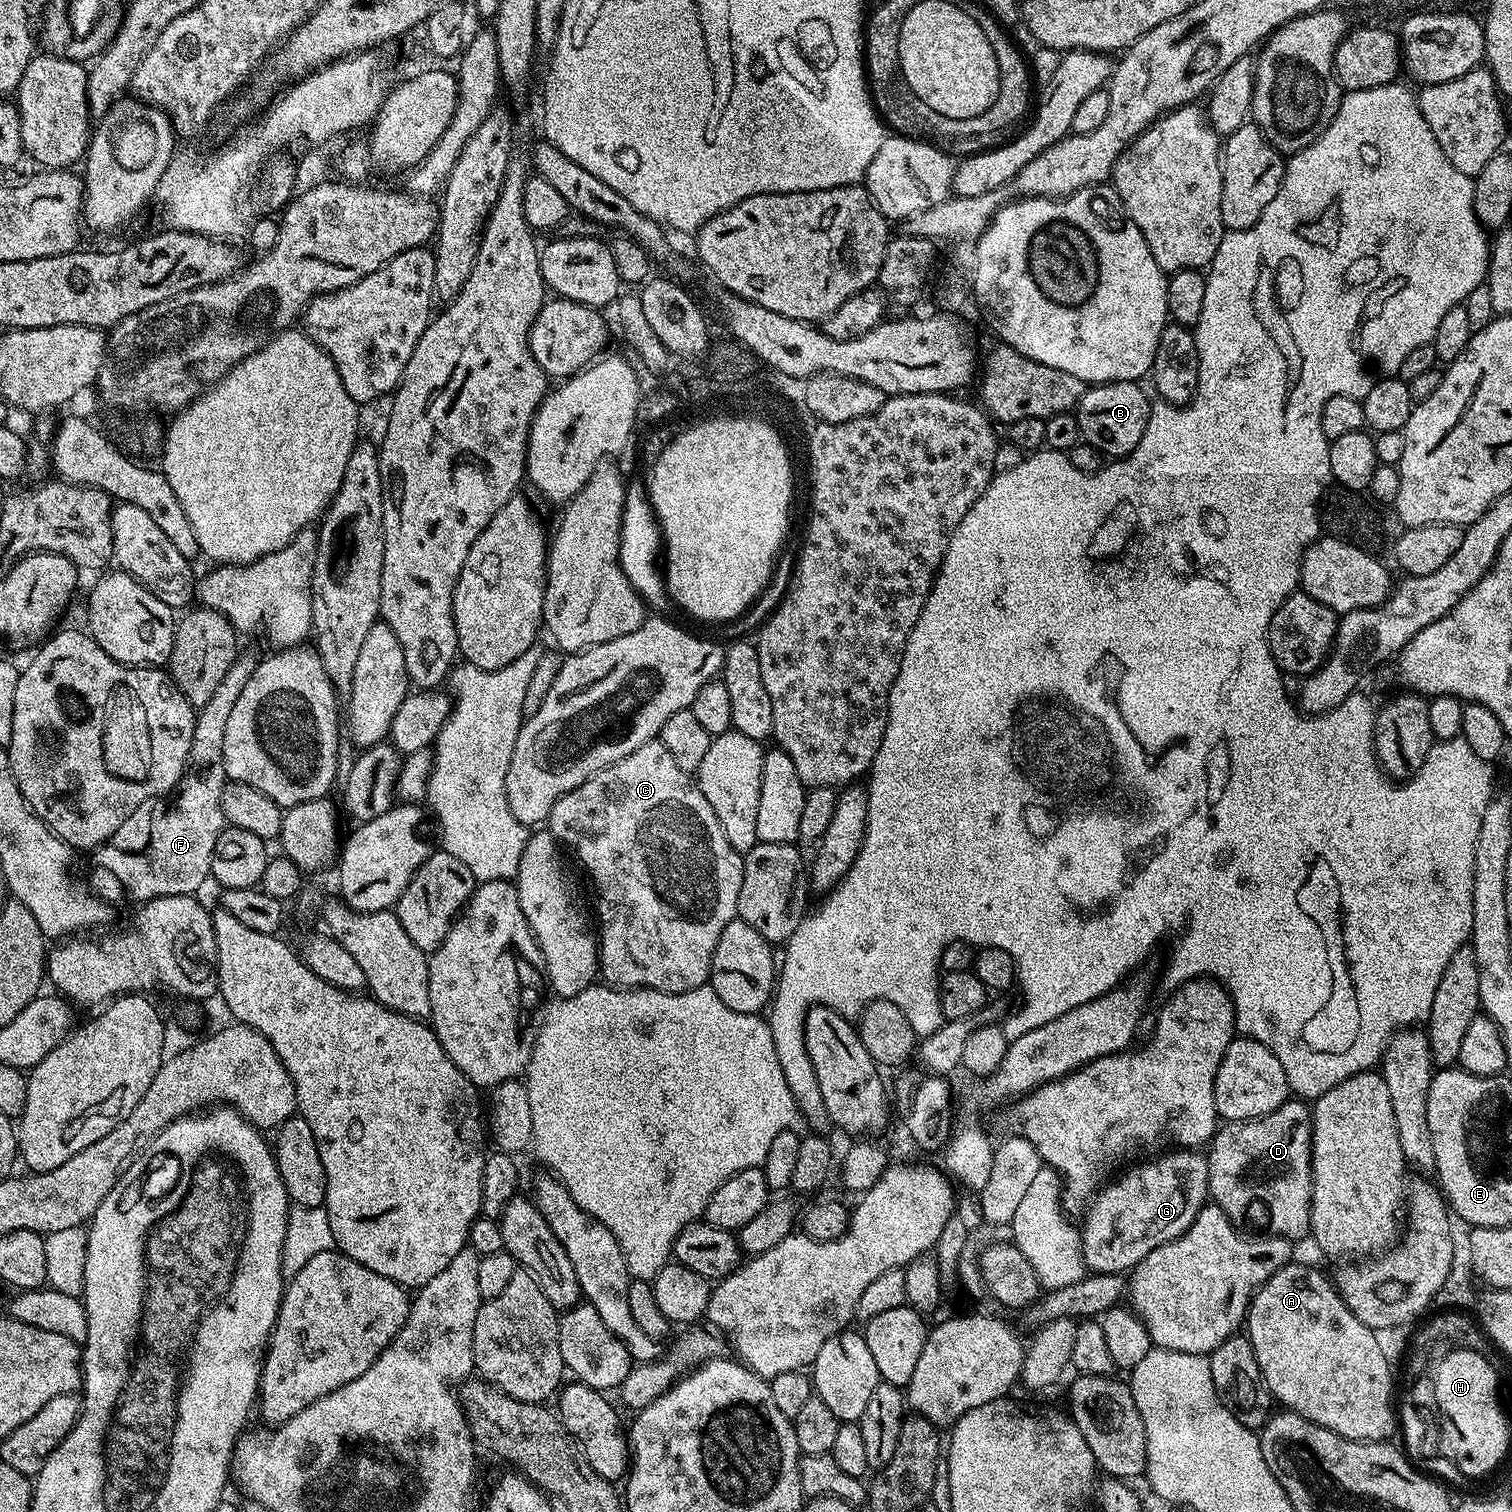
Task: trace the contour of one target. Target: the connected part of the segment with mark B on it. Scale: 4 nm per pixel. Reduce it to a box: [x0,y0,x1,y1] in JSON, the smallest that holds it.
[1074,380,1154,458]

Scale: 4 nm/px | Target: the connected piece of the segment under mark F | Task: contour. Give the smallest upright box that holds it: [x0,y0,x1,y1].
[95,653,257,902]

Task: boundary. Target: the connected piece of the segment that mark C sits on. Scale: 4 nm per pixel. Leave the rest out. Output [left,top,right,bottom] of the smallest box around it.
[546,738,744,992]

